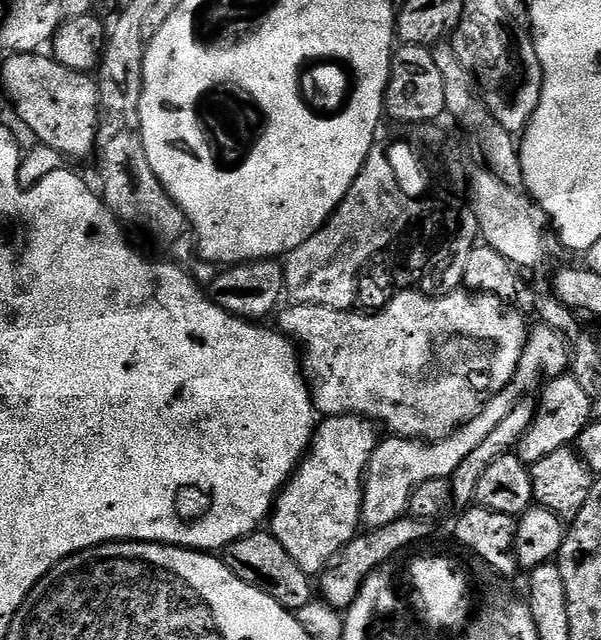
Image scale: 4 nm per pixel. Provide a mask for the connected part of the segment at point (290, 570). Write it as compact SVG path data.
M258 530L231 542L223 550L223 559L240 580L263 590L263 594L275 598L275 602L279 602L284 608L296 610L315 599L314 581L306 572L299 570L299 566L295 566L295 558L291 558L291 554L283 550L272 531Z

